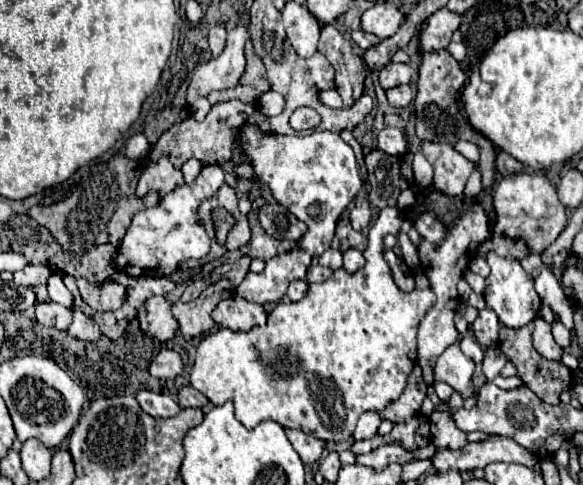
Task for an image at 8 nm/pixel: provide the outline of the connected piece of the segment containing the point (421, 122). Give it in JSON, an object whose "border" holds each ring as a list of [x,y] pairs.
{"border":[[[441,49],[437,53],[423,53],[423,61],[419,67],[419,93],[415,99],[417,109],[417,137],[421,141],[433,141],[433,143],[457,143],[459,139],[471,141],[481,149],[481,179],[483,189],[489,189],[495,179],[495,145],[477,133],[473,127],[469,127],[461,107],[459,107],[459,93],[463,83],[467,81],[465,73],[461,71],[459,63],[453,59],[453,55],[447,49]]]}

